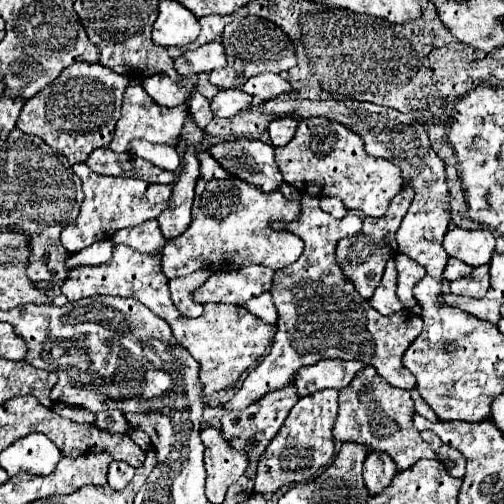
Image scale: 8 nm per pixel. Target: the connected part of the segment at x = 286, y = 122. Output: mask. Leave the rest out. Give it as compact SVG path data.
M280 118L280 120L272 120L268 124L268 136L270 136L270 144L272 146L284 146L286 142L292 140L294 130L296 130L298 122L294 118Z

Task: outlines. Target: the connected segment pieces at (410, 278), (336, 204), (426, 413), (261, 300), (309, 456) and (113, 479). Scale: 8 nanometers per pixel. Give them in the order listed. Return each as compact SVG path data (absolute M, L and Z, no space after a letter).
M396 254L396 268L398 268L398 286L396 286L396 296L402 302L404 308L416 306L416 298L412 294L412 288L424 278L424 266L418 262L412 262L406 254Z
M322 196L320 198L320 208L328 214L332 214L334 218L344 218L350 210L344 210L342 202L338 198L328 198L328 196Z
M412 388L410 394L412 394L412 400L414 400L414 404L416 404L416 412L418 412L418 414L422 414L424 418L428 418L430 422L440 422L440 420L436 420L434 410L432 410L432 408L430 408L422 398L420 398L420 394L418 394L416 388Z
M270 292L266 294L260 294L258 298L252 298L248 304L244 304L254 316L262 318L264 322L270 322L270 320L276 320L276 308L274 308L274 302L272 302L272 296Z
M320 390L316 394L300 398L298 404L290 410L276 438L270 442L268 450L258 460L254 492L264 496L274 494L282 486L292 486L312 480L320 472L320 468L328 466L334 456L332 428L336 412L338 412L338 390Z
M112 462L108 470L108 484L114 490L122 490L134 476L134 468L128 468L126 462Z

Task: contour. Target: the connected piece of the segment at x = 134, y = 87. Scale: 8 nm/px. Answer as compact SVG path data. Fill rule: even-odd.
M132 80L130 86L124 92L124 102L122 102L122 116L116 122L116 130L114 130L114 138L108 144L110 150L114 152L130 152L128 146L132 144L132 140L146 140L152 144L166 144L166 146L174 146L178 142L182 124L186 120L186 110L188 106L180 104L176 108L162 108L156 102L152 102L152 98L148 98L146 90L138 84L138 80Z

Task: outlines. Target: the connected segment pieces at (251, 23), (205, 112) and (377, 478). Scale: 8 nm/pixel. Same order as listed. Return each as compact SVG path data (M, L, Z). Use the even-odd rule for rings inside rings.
M244 16L230 22L224 28L222 44L226 48L228 66L210 74L210 82L220 90L240 88L248 78L254 78L256 74L262 74L262 72L282 74L292 66L296 66L296 48L292 46L292 40L288 38L288 34L284 34L284 30L280 30L274 22L268 22L260 16Z
M198 90L192 92L192 98L190 98L190 114L192 114L194 122L196 122L200 128L208 126L208 122L214 118L214 114L212 114L212 110L210 110L210 100L204 98Z
M370 452L366 456L362 476L370 494L380 494L382 488L390 484L394 474L396 474L396 464L392 462L392 458L388 458L388 454Z

